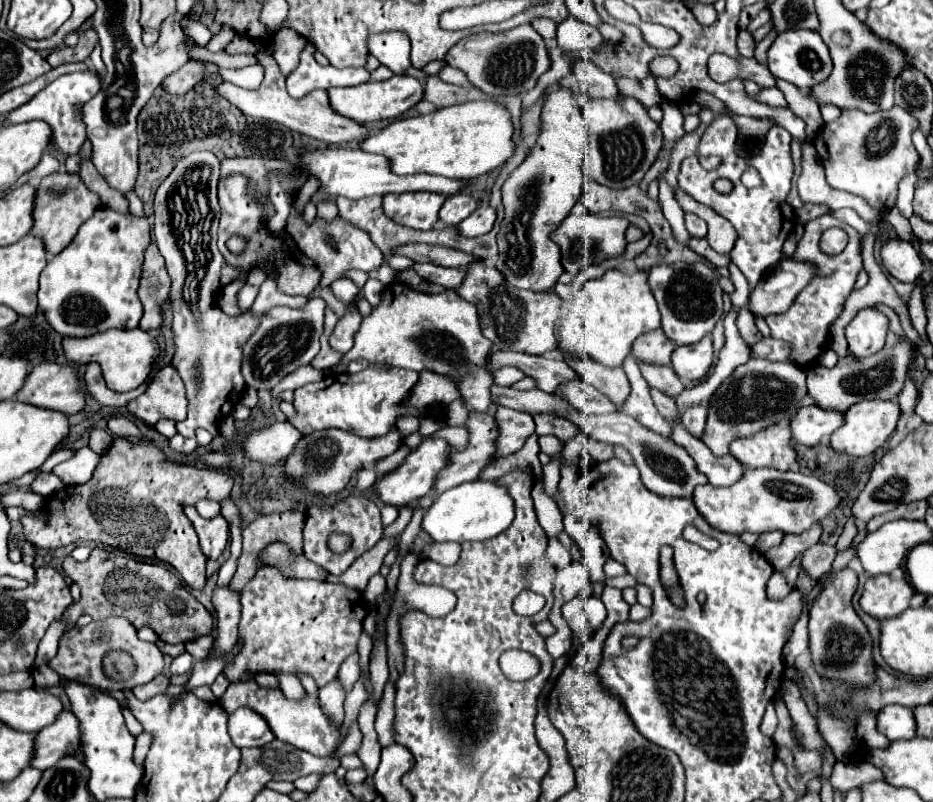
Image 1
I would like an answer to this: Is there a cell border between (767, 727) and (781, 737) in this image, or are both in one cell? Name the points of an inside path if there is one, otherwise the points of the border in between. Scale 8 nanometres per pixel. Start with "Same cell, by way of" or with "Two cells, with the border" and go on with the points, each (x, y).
Two cells, with the border (772, 738), (773, 734), (776, 732), (776, 727), (778, 726), (777, 711), (775, 710), (774, 703)

